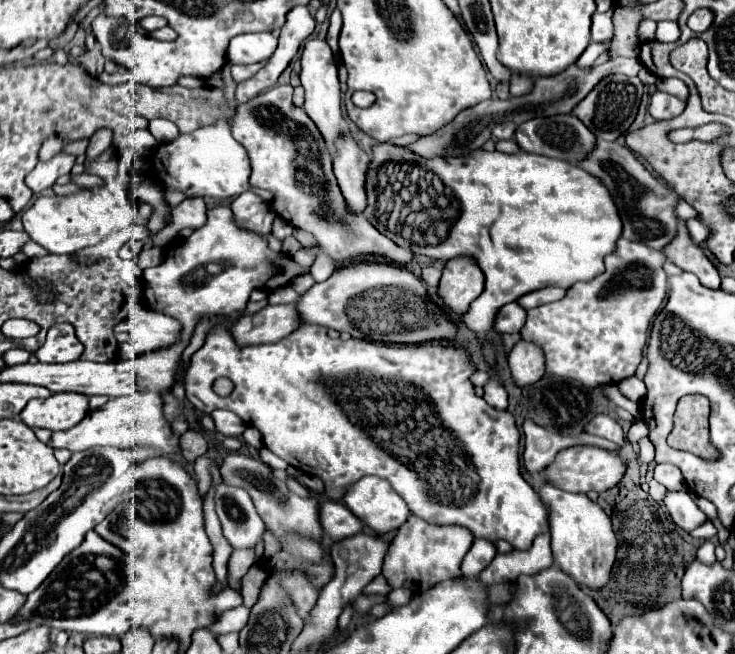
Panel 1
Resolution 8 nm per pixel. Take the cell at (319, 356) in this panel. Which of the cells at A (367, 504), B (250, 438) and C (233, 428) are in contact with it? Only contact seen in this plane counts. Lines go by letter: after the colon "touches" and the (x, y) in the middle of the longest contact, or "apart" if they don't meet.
A: touches (383, 479)
B: touches (259, 431)
C: touches (232, 412)

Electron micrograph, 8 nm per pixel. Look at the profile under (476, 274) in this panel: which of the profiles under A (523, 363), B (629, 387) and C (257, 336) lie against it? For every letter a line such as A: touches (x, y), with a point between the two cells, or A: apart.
A: apart
B: apart
C: apart

